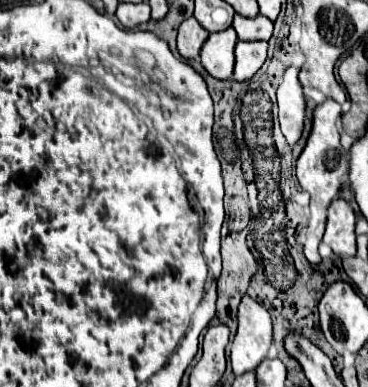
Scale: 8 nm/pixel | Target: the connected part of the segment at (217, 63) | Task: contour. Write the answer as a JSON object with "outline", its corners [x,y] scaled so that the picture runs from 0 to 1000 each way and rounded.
{"outline":[[[630,70],[609,80],[571,85],[560,111],[549,116],[543,152],[554,178],[587,204],[625,204],[636,183],[636,116],[647,96]]]}

